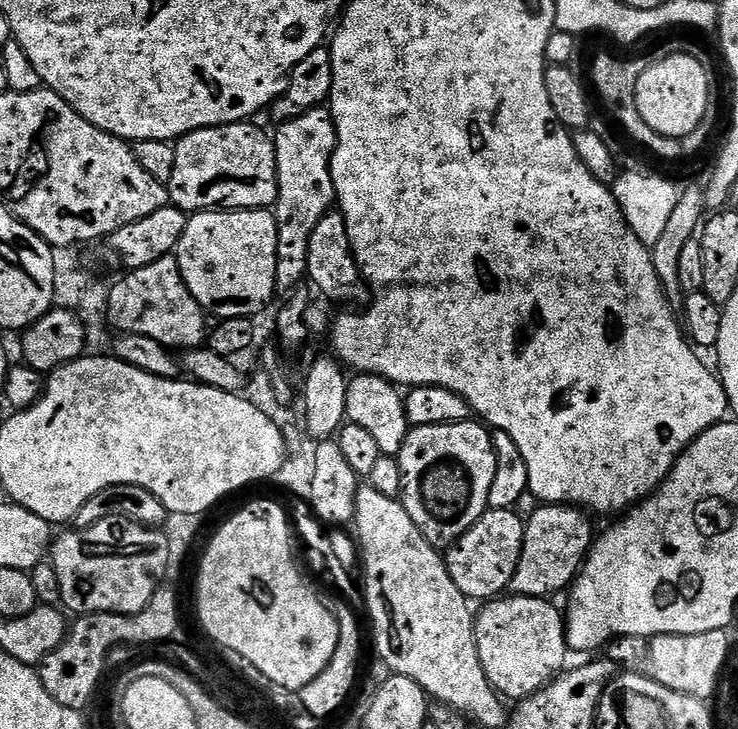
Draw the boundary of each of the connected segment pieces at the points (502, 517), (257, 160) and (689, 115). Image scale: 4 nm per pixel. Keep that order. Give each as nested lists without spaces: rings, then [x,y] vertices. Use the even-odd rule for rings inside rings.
[[[489,508],[462,534],[455,544],[446,552],[446,563],[450,570],[450,578],[454,578],[454,586],[462,590],[469,601],[487,602],[497,599],[509,591],[509,584],[514,578],[522,558],[525,522],[513,514],[510,508],[494,510]]]
[[[256,122],[223,124],[213,128],[199,128],[175,141],[174,174],[168,183],[168,198],[175,207],[186,213],[209,210],[231,210],[234,208],[271,209],[278,194],[276,173],[276,142],[259,128]]]
[[[668,56],[657,64],[649,63],[642,78],[636,80],[636,105],[642,122],[659,136],[669,136],[675,140],[689,136],[705,123],[704,115],[708,112],[708,72],[704,69],[703,62],[696,56]]]

